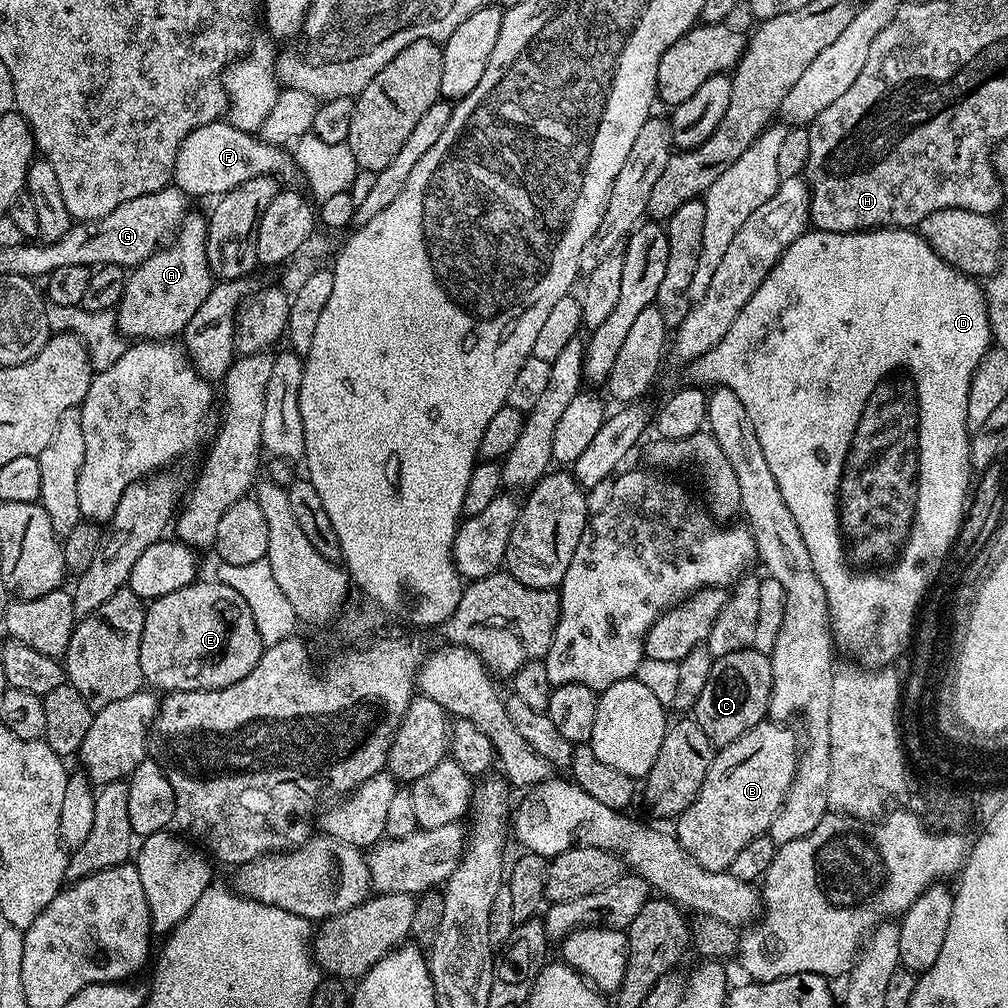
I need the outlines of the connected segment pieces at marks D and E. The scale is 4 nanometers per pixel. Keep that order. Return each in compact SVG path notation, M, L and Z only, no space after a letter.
M907 228L871 232L809 230L784 251L760 289L742 306L724 339L705 356L694 358L687 365L690 374L701 378L720 376L715 387L734 390L742 406L746 406L754 434L758 434L758 446L762 446L762 454L766 454L770 474L774 474L774 482L778 482L778 490L782 490L782 498L786 498L786 506L790 506L790 514L794 514L794 522L798 522L798 530L802 530L802 542L806 542L806 550L810 550L812 569L826 592L835 651L872 668L868 670L883 669L880 668L883 664L892 664L907 648L909 651L922 605L934 584L932 579L939 574L948 551L951 553L956 543L974 484L966 402L972 370L987 351L990 339L988 306L981 285L938 258L919 231Z
M215 578L201 579L186 585L182 590L174 590L147 605L144 613L144 630L140 661L145 681L157 684L170 692L209 692L234 686L252 673L260 665L264 656L265 643L259 634L253 605L234 590L233 586L220 584Z

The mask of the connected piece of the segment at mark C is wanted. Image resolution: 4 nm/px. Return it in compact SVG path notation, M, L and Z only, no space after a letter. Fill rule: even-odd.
M751 646L735 648L733 652L713 659L706 686L694 705L694 719L713 745L729 744L742 738L742 734L754 726L765 723L771 693L771 659Z

